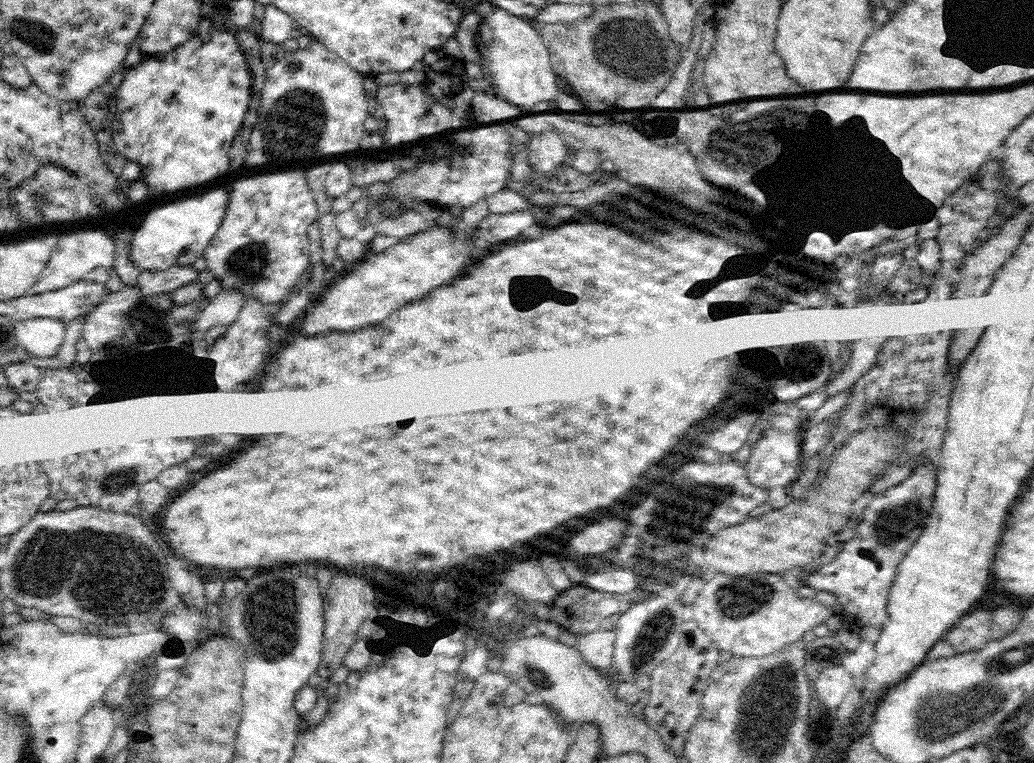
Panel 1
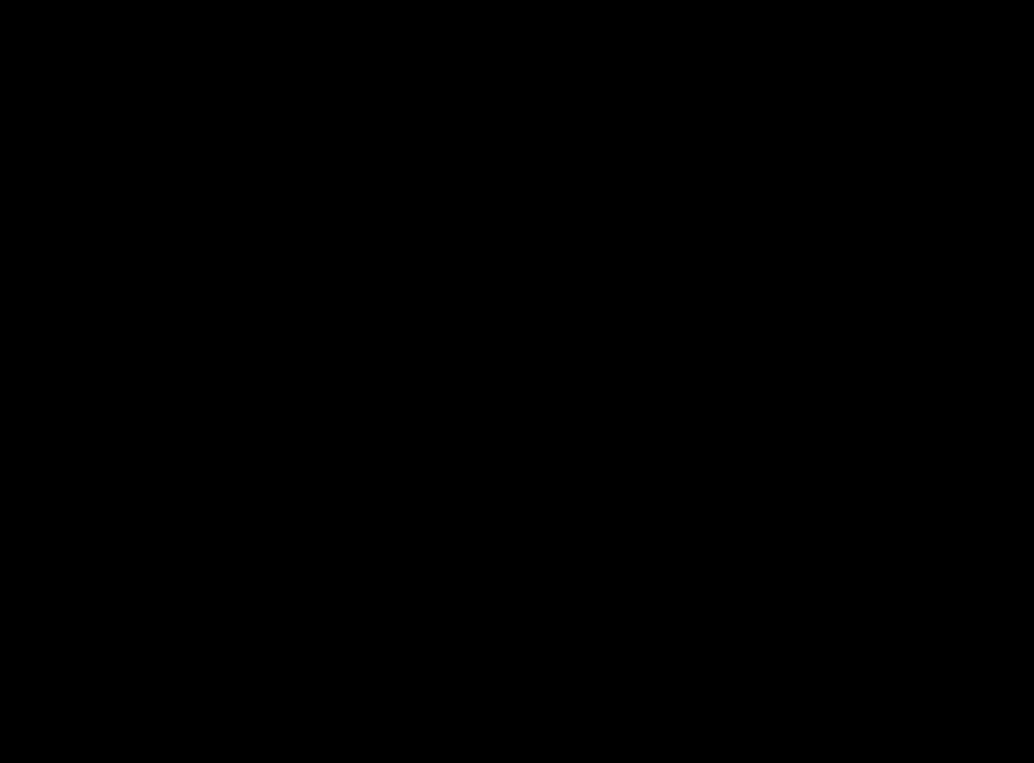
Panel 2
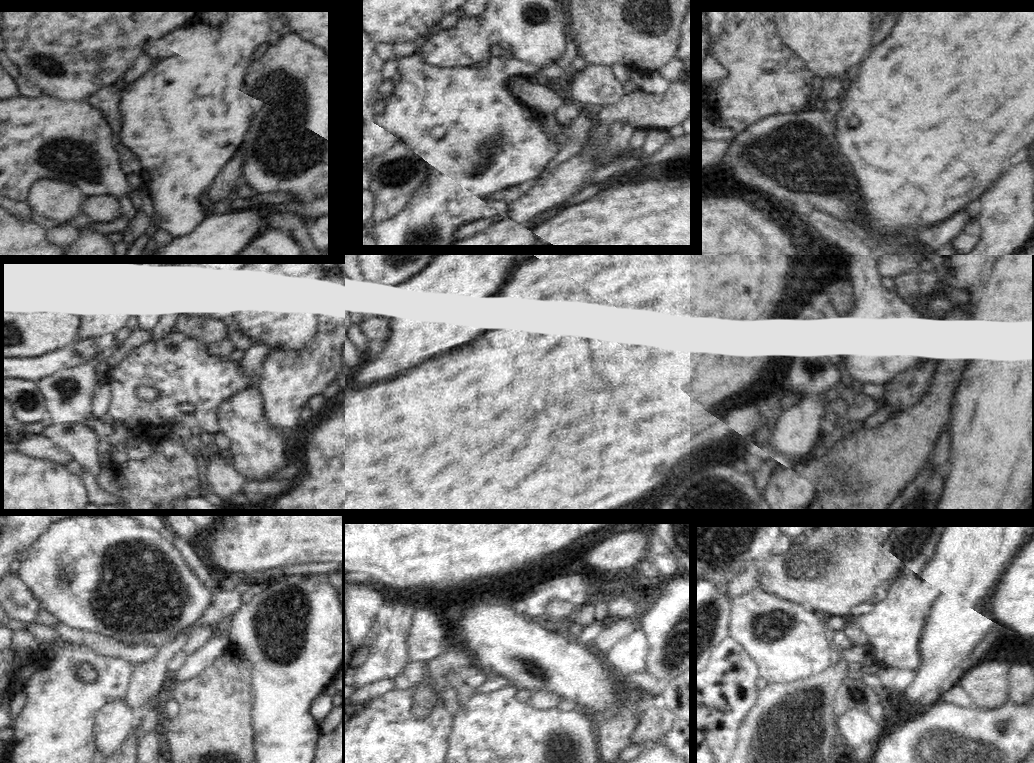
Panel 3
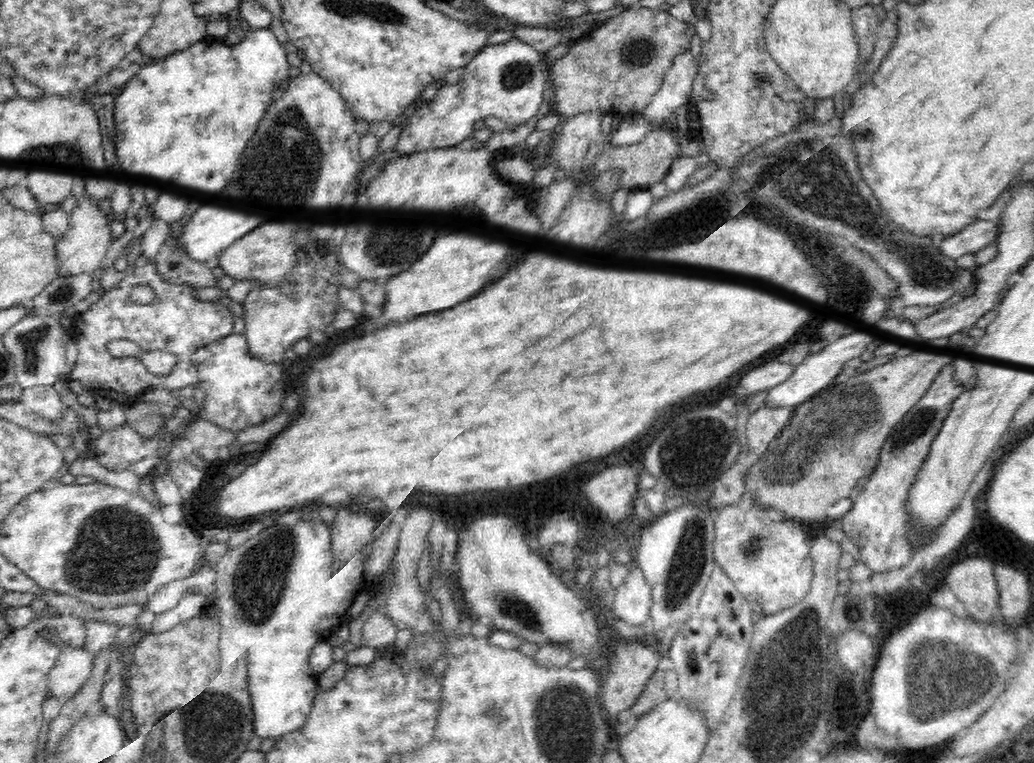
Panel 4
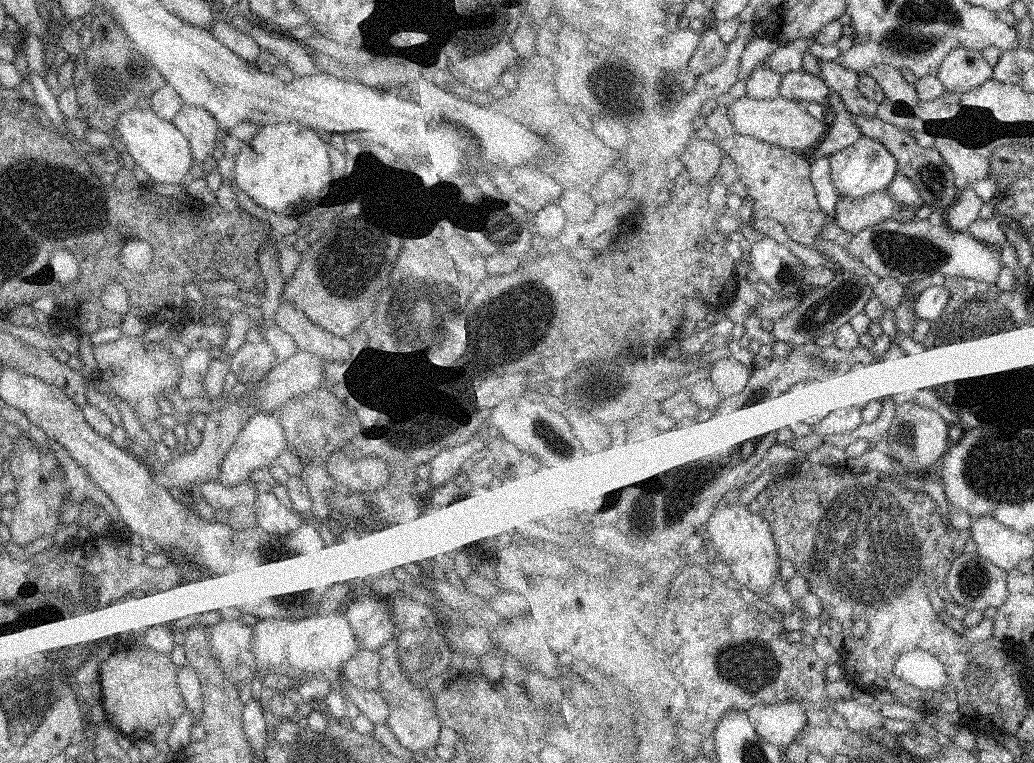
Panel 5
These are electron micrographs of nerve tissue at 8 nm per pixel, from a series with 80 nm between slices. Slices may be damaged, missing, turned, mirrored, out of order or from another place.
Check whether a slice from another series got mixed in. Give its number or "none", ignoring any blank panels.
5

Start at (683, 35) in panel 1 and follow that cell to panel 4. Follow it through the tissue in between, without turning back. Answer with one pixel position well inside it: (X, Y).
(676, 88)

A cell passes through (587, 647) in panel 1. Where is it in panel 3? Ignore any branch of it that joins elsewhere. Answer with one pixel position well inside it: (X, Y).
(630, 655)

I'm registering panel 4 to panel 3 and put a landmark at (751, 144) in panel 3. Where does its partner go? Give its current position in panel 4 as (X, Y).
(737, 182)

